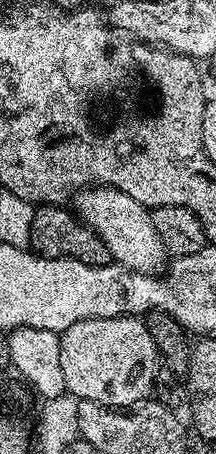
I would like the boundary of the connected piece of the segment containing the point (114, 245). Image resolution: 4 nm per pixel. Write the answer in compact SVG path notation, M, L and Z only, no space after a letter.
M101 185L82 188L77 192L77 199L76 215L78 219L98 234L100 241L108 247L111 260L117 266L126 267L130 271L147 273L161 272L167 266L166 246L162 244L160 237L156 237L156 229L152 226L150 211L142 207L140 201L128 197L128 193L124 193L120 189Z

